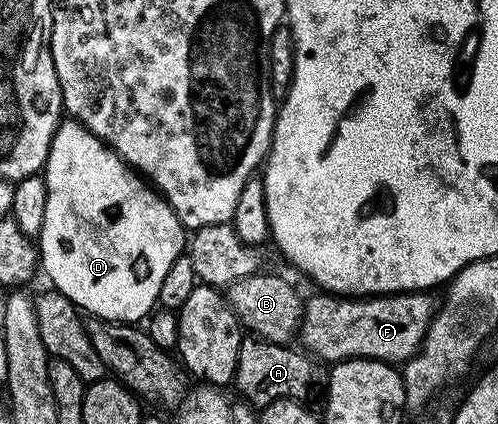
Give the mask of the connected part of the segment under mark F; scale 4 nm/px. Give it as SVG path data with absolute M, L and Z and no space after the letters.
M427 291L367 298L319 295L304 300L304 322L298 340L311 355L324 362L357 358L407 362L419 352L432 317L438 311L437 301L432 301Z

